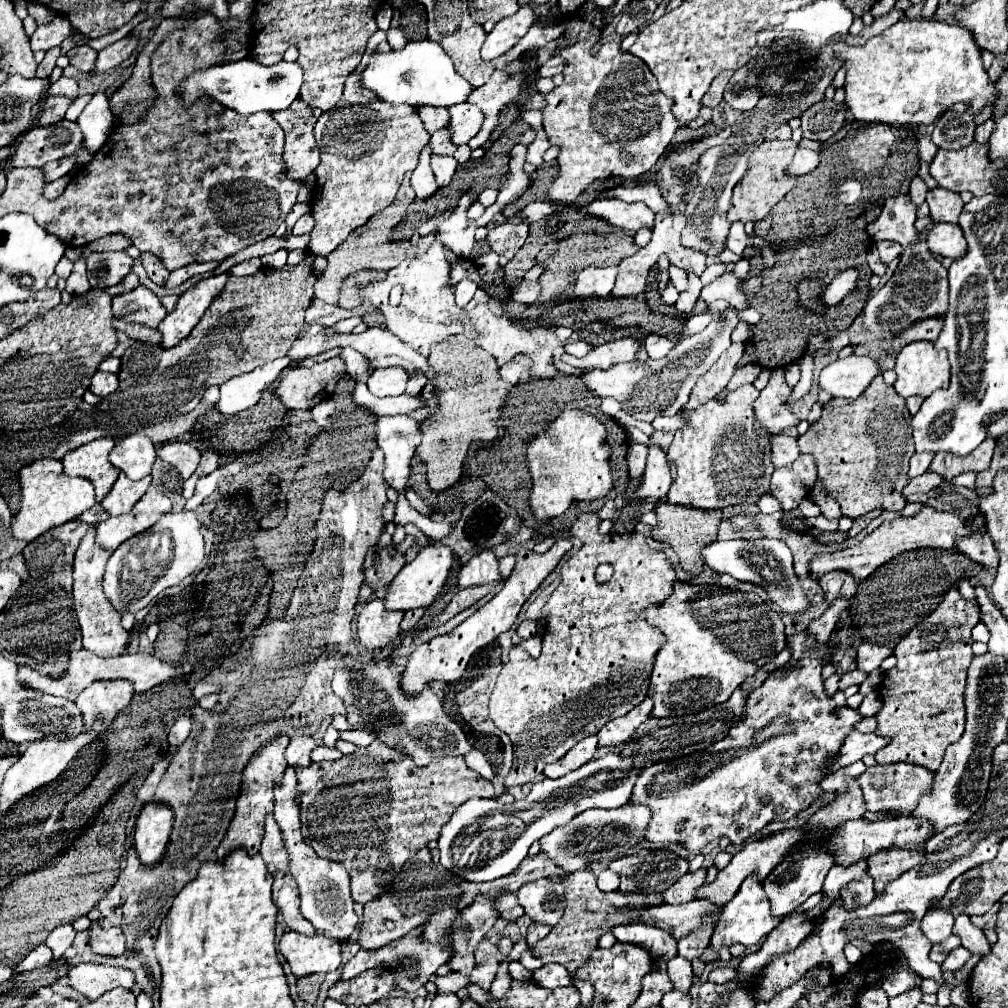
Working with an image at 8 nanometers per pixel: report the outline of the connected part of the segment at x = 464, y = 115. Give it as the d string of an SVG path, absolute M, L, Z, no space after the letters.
M466 102L452 104L452 106L448 106L448 110L450 110L450 122L446 128L452 134L452 138L450 138L452 144L456 144L456 146L468 144L468 140L482 126L482 112Z

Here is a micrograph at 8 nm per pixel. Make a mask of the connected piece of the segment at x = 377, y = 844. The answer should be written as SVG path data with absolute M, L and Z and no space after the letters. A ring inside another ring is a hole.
M374 740L368 748L356 748L356 752L328 762L322 768L318 762L312 762L310 766L294 766L294 770L300 784L298 804L302 808L302 836L318 856L338 860L346 866L352 878L352 898L360 904L384 894L402 864L430 840L440 836L440 828L450 820L460 804L470 798L494 796L494 786L478 772L470 770L462 756L442 756L434 758L428 766L416 766L410 756L402 756L402 752L380 740ZM324 770L336 770L336 774L326 776Z

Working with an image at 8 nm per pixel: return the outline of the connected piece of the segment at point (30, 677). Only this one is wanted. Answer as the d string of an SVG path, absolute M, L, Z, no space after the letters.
M82 648L82 650L70 654L68 670L64 672L62 678L56 678L56 680L46 676L46 674L34 672L30 666L22 666L22 684L30 686L30 688L38 688L38 690L42 690L46 694L52 694L52 696L64 696L68 700L74 700L94 680L126 678L126 680L134 682L134 690L140 694L140 692L146 692L146 690L154 688L156 684L162 684L162 682L170 680L172 676L174 676L174 666L162 662L160 658L156 658L154 654L148 654L148 652L126 652L126 654L114 656L114 658L100 658L94 652Z

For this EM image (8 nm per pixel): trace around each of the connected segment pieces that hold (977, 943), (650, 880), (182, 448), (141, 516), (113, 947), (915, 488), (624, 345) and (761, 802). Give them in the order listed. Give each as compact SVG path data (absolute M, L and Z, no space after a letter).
M962 914L962 916L956 918L956 922L954 922L954 934L958 934L962 938L962 946L966 950L970 950L972 954L980 954L984 958L992 950L992 946L986 940L984 932L980 928L972 926L970 924L970 918L966 914Z
M638 850L632 856L622 856L618 860L610 862L610 870L620 876L620 888L622 892L644 892L644 894L660 894L666 888L670 888L680 876L688 872L688 860L682 856L676 856L670 850Z
M168 442L158 446L158 456L172 464L174 468L178 468L182 478L190 478L200 462L200 452L184 442Z
M150 486L128 514L120 514L98 524L96 544L106 552L114 552L124 540L150 528L150 524L154 524L160 514L170 512L170 508L172 502L162 492L158 492L158 488Z
M92 922L88 928L90 934L90 948L102 956L122 956L124 952L124 934L120 928L104 930L98 922Z
M926 472L922 476L916 476L914 480L910 480L904 490L902 490L902 496L908 498L912 494L924 494L924 492L930 492L934 488L938 488L942 484L942 478L938 474L932 474L932 472Z
M616 340L608 342L598 348L600 352L600 368L612 368L614 364L634 364L636 362L636 352L638 352L638 342L636 340Z
M808 632L788 636L788 640L792 642L792 658L788 664L798 668L784 678L766 678L766 682L748 696L746 718L730 728L724 740L708 746L702 752L660 762L640 772L628 804L644 804L652 810L644 836L648 842L682 842L688 850L702 850L708 842L726 836L732 844L742 844L768 822L796 816L822 794L816 786L822 780L822 772L818 772L818 768L822 768L822 764L826 764L834 752L838 752L842 740L852 732L852 726L860 722L862 716L850 706L836 706L834 700L824 692L820 670L830 658L828 646L824 644L810 652L808 646L812 644L812 636Z

